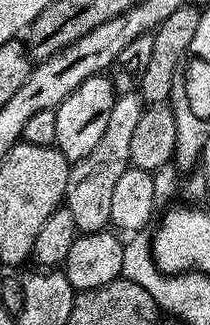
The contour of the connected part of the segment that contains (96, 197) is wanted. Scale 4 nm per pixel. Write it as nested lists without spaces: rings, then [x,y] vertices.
[[[136,92],[123,93],[111,107],[111,119],[107,119],[107,128],[99,143],[91,150],[91,155],[72,162],[67,179],[64,208],[69,209],[74,227],[81,233],[98,233],[111,221],[111,198],[115,183],[130,167],[131,138],[135,126],[139,124],[139,115],[143,102]]]

